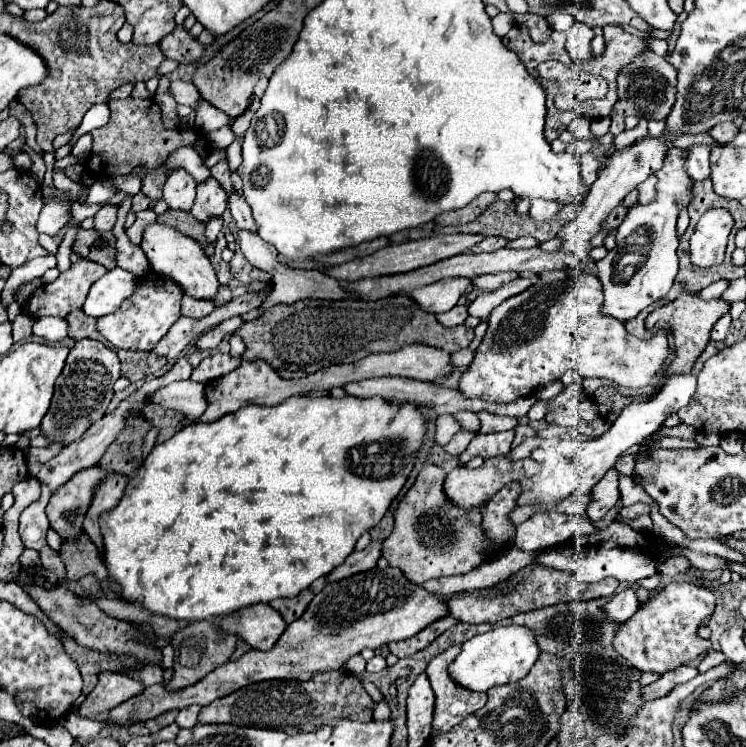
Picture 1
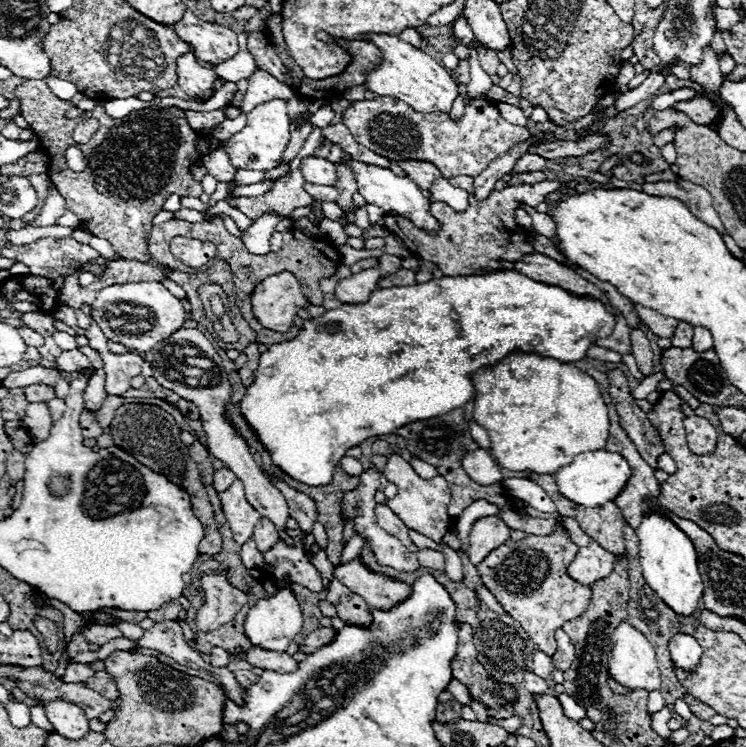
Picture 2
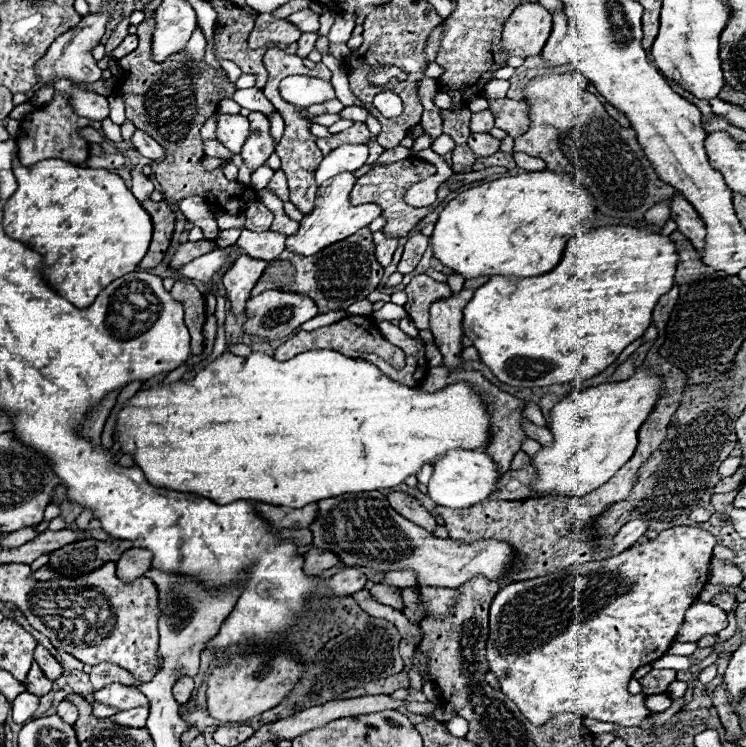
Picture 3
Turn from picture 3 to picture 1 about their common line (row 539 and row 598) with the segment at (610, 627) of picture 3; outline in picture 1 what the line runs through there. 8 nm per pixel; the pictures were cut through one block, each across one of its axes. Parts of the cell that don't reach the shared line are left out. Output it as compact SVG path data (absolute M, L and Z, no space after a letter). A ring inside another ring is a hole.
M672 582L664 586L656 598L644 602L618 630L616 650L620 650L620 654L624 654L624 658L642 672L664 674L666 670L682 666L698 654L710 650L710 640L702 640L698 636L698 626L714 612L714 604L716 600L710 590L702 590L688 582Z

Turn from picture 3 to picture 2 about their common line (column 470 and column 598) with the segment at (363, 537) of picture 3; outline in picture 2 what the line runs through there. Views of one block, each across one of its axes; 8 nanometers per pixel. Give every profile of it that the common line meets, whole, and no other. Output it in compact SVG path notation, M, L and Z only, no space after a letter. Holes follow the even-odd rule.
M590 540L588 546L580 548L576 558L566 568L568 576L580 584L594 584L596 580L608 576L614 568L614 556L606 552L598 542Z

